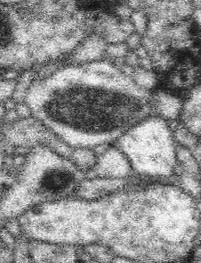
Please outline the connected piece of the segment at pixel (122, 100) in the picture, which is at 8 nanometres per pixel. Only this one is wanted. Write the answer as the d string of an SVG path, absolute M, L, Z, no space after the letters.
M109 57L104 60L60 67L41 81L34 77L31 92L24 102L30 109L31 116L50 129L64 143L70 147L94 149L104 142L115 146L115 142L125 130L128 130L128 127L140 122L140 119L156 115L149 103L156 91L157 88L145 89L138 86L132 76L123 73Z

